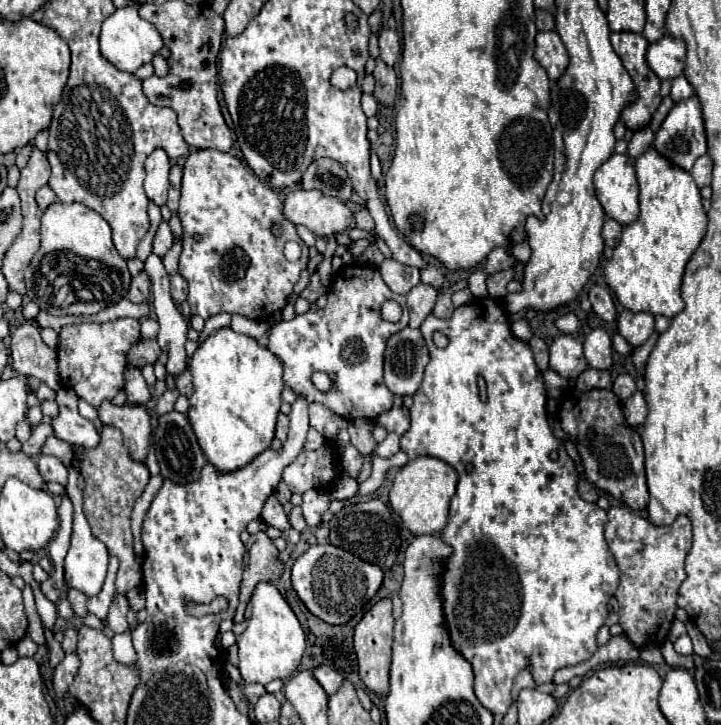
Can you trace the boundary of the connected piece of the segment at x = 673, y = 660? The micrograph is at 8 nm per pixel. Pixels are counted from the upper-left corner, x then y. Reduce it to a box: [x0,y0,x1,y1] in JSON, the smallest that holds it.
[660,639,685,668]

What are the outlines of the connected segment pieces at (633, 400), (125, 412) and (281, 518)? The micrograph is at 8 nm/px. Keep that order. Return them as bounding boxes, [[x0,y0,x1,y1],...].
[[623,390,647,426],[99,400,151,460],[261,494,289,532]]

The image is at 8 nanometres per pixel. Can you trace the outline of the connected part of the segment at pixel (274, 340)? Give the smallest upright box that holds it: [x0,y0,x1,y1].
[267,266,409,420]

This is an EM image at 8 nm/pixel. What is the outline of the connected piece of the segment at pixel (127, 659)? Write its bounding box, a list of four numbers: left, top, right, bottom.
[113,630,137,664]

